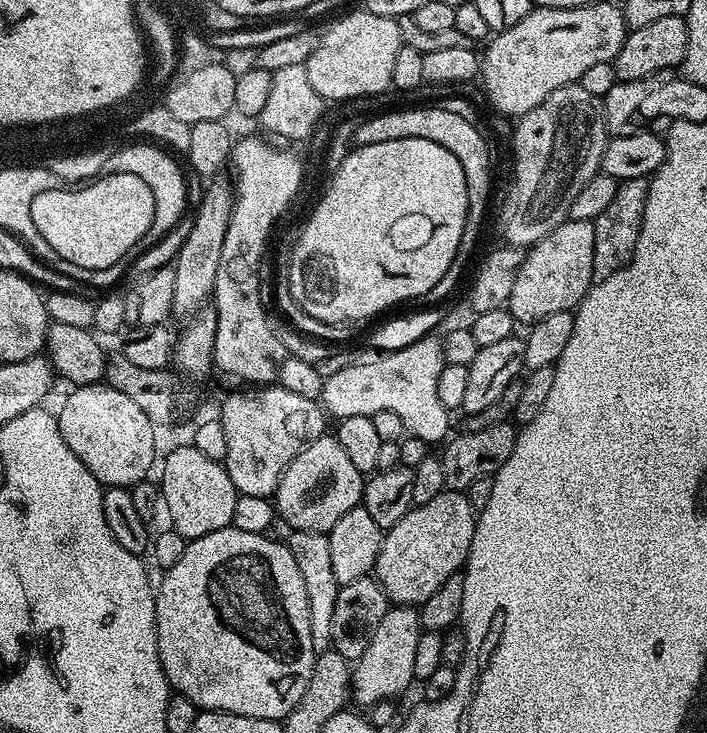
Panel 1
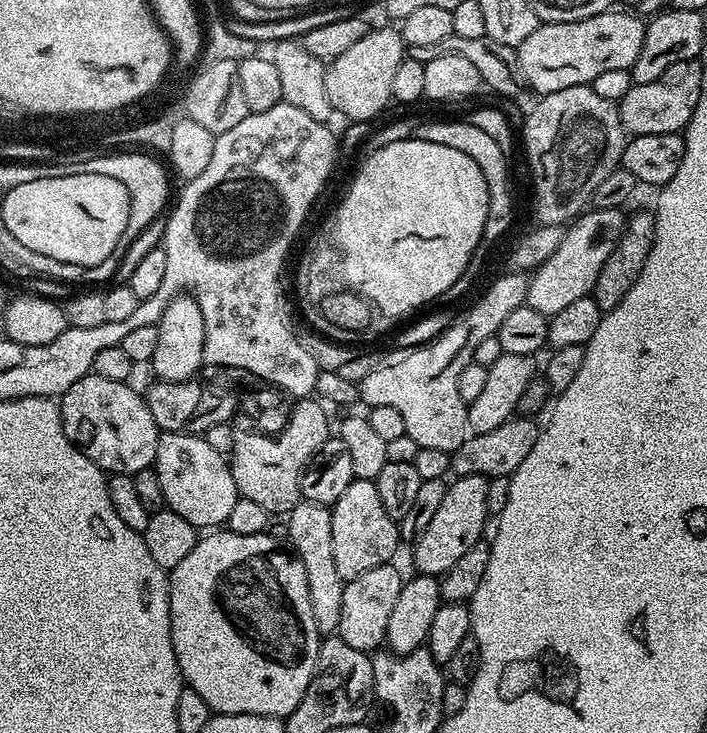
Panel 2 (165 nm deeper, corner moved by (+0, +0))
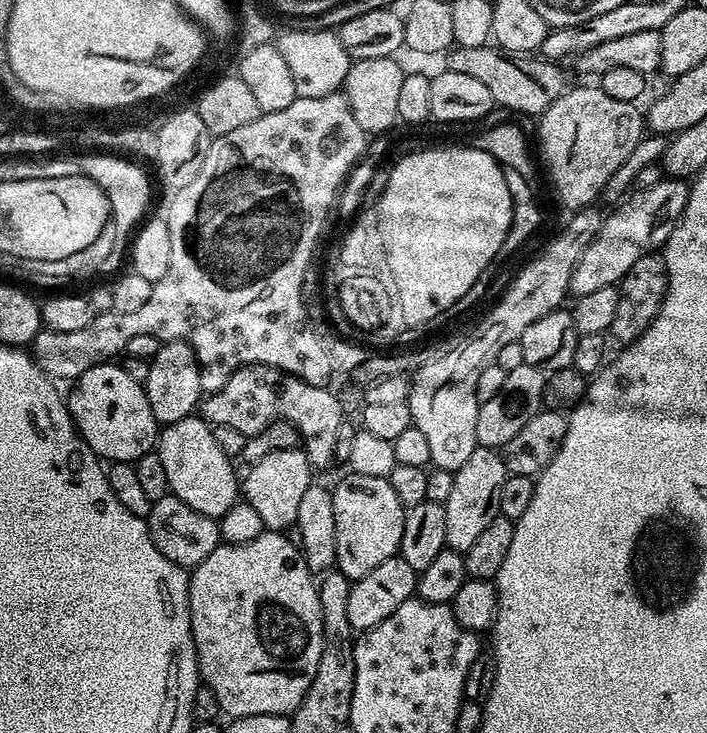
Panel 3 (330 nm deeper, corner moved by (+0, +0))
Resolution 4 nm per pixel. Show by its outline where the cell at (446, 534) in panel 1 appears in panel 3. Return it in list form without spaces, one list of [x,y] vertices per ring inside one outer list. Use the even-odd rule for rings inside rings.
[[[479,446],[474,450],[474,454],[470,454],[470,458],[466,458],[466,462],[462,462],[459,470],[452,473],[454,486],[450,490],[450,498],[446,498],[444,503],[447,547],[453,548],[456,552],[464,553],[466,550],[470,550],[470,546],[474,546],[474,541],[482,534],[482,530],[486,530],[486,526],[490,526],[490,522],[499,513],[502,482],[506,482],[508,475],[510,474],[504,465],[503,455],[497,449]]]

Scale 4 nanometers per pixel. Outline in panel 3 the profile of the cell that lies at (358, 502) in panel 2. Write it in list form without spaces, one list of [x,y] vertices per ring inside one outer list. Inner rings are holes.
[[[349,471],[331,489],[334,502],[335,567],[349,581],[362,578],[376,569],[386,558],[397,555],[402,542],[405,506],[394,494],[387,476],[374,478],[370,474]]]

